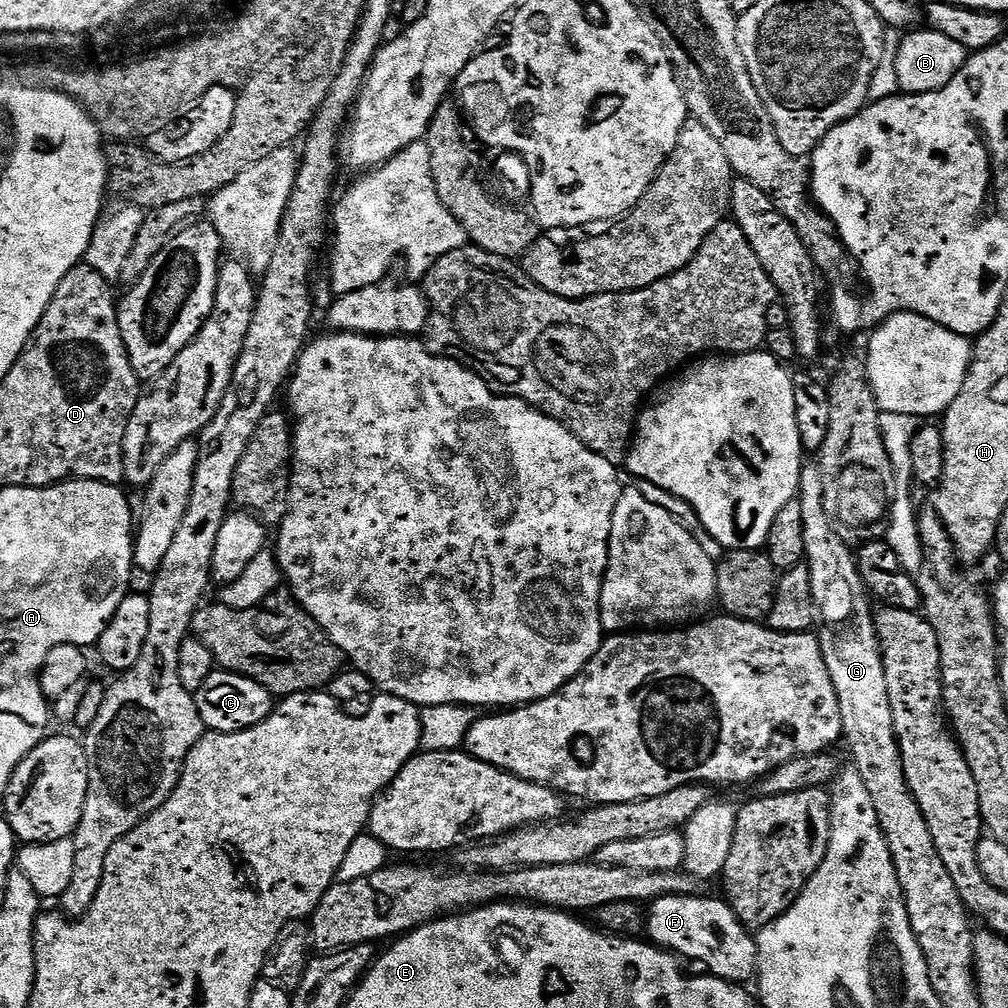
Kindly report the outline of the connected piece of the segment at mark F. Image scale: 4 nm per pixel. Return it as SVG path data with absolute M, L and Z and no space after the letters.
M696 895L663 896L651 901L646 908L647 939L655 947L663 949L669 954L675 954L677 957L685 956L686 959L701 964L704 967L701 969L707 970L720 980L729 982L751 981L756 965L756 941L753 933L744 927L744 923L737 918L732 908L723 899L707 900L704 896Z

